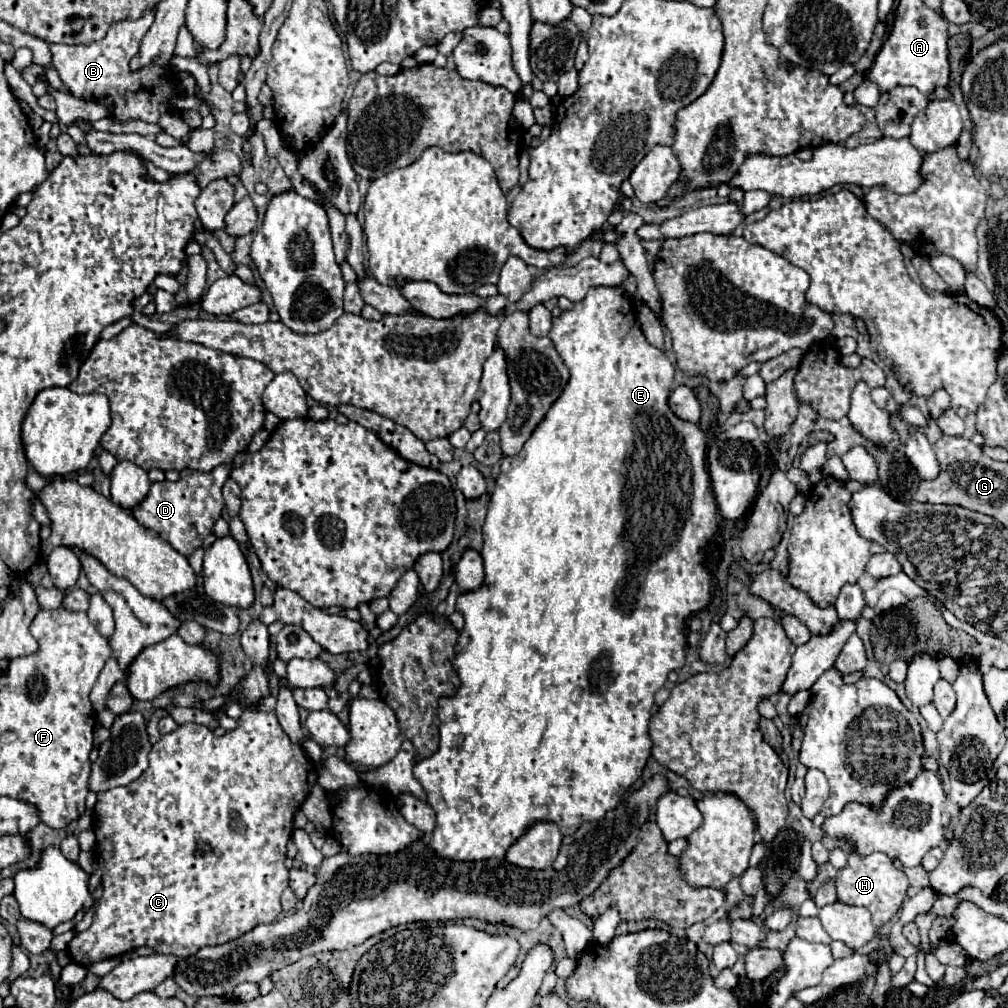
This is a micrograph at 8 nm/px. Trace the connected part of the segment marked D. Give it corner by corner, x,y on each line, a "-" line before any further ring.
230,464
218,466
210,474
182,470
178,482
156,482
152,484
152,490
146,496
146,500
132,510
132,516
142,526
160,534
160,538
164,538
176,552
190,556
196,548
202,546
204,538
212,532
214,522
224,510
222,486
230,476
230,470

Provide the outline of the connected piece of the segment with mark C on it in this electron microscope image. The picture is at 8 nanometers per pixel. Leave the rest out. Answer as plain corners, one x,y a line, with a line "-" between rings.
262,698
257,704
242,708
242,716
238,718
238,728
226,730
224,736
216,738
210,728
198,726
198,724
182,724
178,730
162,736
150,752
150,768
130,786
112,788
104,794
98,794
98,802
94,806
94,822
92,830
96,834
96,846
94,856
102,858
102,888
104,894
98,902
98,910
94,914
94,922
88,930
74,936
74,940
68,944
68,952
74,962
82,966
90,966
94,962
102,962
114,956
122,956
126,952
132,952
140,946
148,946
154,952
160,954
176,954
180,958
188,958
196,954
204,946
214,944
226,944
230,940
240,938
242,934
250,932
258,924
268,924
282,914
280,906
280,894
288,888
288,868
284,866
286,860
286,842
292,836
294,830
294,812
302,806
310,792
310,772
312,780
316,780
316,766
310,762
310,758
304,754
300,744
292,744
292,740
280,730
280,724
276,722
276,698

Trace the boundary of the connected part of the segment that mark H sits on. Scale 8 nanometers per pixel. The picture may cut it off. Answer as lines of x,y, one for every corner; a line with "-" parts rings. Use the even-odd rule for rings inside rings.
850,852
848,864
842,870
838,870
836,882
838,882
838,890
840,890
840,902
868,908
876,928
880,928
882,924
892,920
892,916
902,906
902,900
908,890
906,874
898,866
894,866
894,862
882,852
874,852
868,856
860,856
858,852

